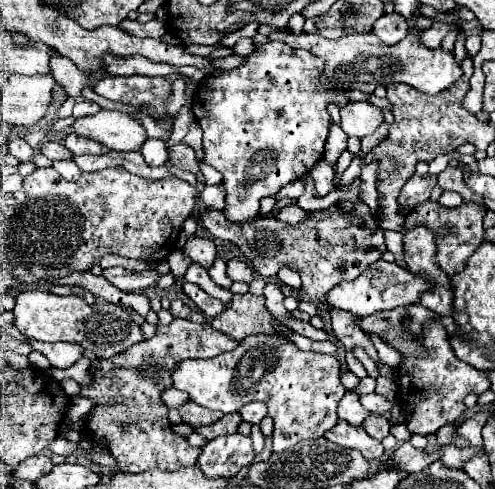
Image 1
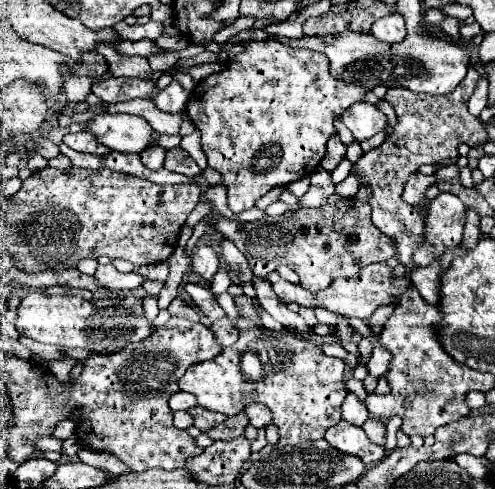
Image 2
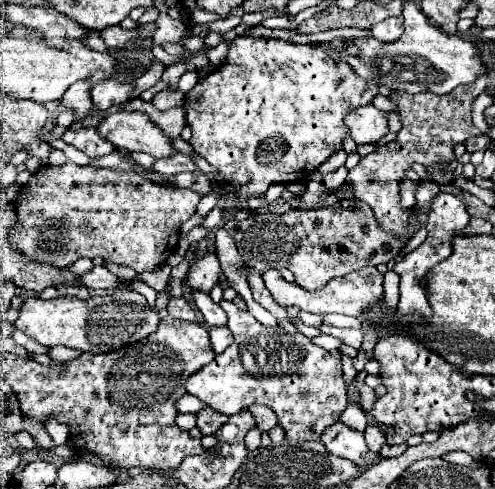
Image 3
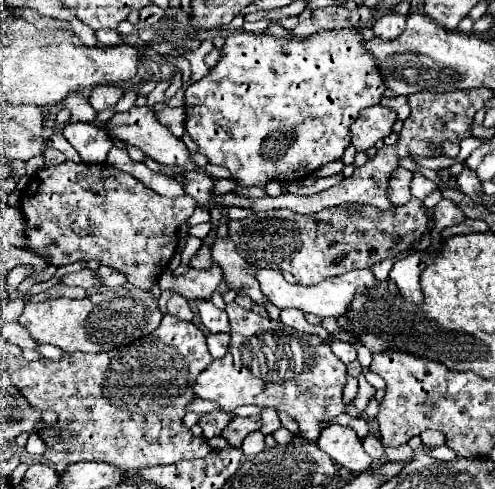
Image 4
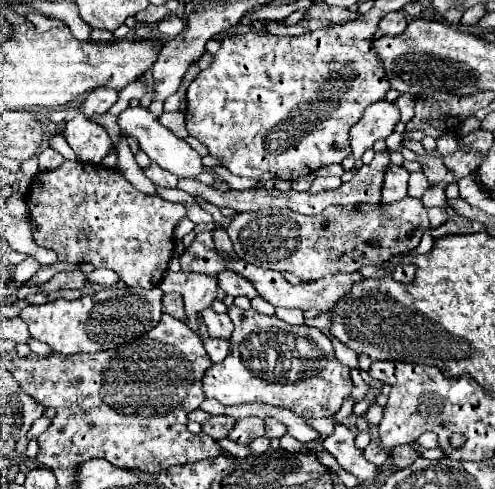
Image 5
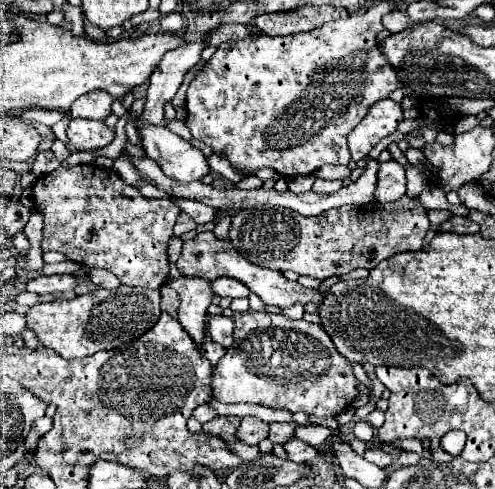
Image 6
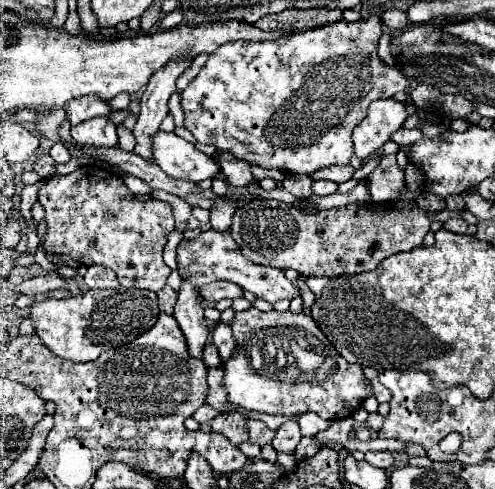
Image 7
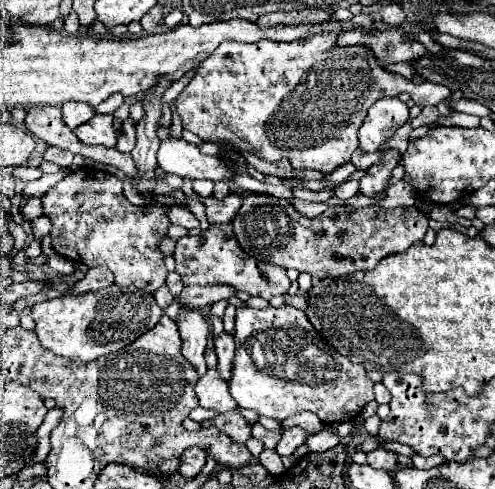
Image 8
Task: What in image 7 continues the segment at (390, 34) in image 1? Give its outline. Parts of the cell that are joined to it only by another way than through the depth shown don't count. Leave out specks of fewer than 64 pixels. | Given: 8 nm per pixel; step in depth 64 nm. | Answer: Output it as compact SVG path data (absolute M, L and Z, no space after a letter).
M388 8L388 10L384 10L382 22L384 22L384 26L390 28L390 30L404 30L404 28L408 26L406 14L404 14L402 10L398 10L398 8Z

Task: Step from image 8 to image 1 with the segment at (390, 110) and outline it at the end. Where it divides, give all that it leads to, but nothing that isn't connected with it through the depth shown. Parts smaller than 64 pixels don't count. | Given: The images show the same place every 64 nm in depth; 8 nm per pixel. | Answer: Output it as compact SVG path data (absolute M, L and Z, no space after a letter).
M350 102L340 110L342 116L342 130L348 136L358 136L364 138L372 134L382 122L382 110L372 106L370 102Z

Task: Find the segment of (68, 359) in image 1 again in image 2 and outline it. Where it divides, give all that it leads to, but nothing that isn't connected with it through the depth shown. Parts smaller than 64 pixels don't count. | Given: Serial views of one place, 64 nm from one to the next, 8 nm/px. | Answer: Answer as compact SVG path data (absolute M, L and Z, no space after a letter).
M20 336L18 338L32 354L40 356L42 360L64 360L64 356L60 354L60 348L52 346L52 344L40 344L40 342L34 342L34 340L28 340L28 336Z

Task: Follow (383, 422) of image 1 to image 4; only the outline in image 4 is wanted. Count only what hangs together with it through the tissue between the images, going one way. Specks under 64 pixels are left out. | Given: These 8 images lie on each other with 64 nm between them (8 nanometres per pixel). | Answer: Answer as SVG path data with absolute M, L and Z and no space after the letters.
M368 434L368 438L364 440L364 450L366 450L366 454L368 454L372 460L384 458L384 446L382 446L382 442L380 442L376 436L372 436L372 434Z

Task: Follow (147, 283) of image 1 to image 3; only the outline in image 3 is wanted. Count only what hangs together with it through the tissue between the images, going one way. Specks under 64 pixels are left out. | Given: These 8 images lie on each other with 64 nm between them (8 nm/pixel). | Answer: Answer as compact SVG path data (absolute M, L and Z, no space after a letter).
M94 266L90 272L84 272L82 276L78 276L80 282L84 282L86 288L100 288L100 290L108 290L108 288L118 288L124 286L128 288L128 282L124 282L122 278L114 276L112 272L108 272L104 266Z

